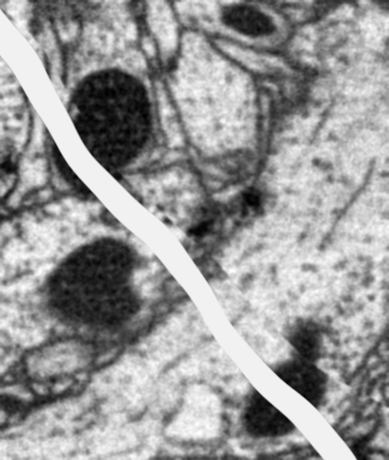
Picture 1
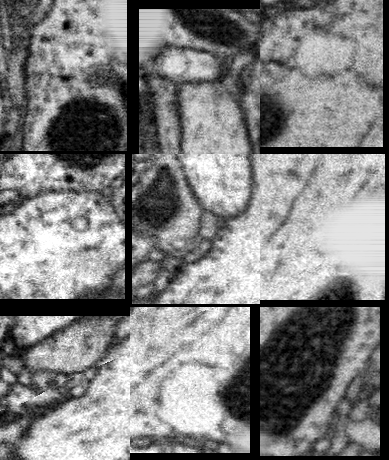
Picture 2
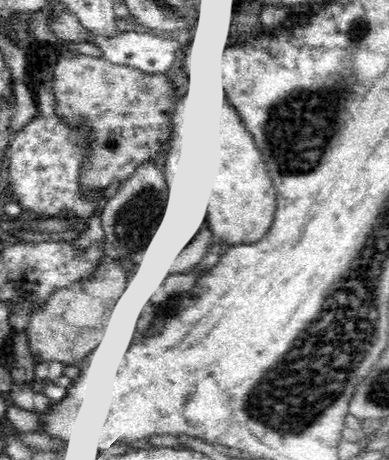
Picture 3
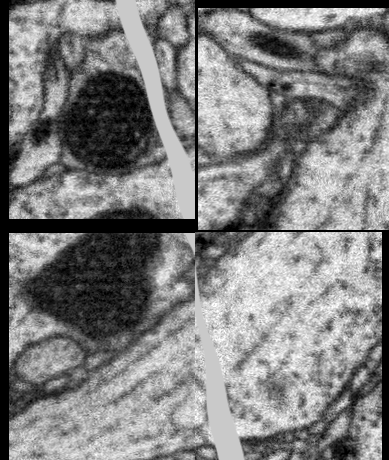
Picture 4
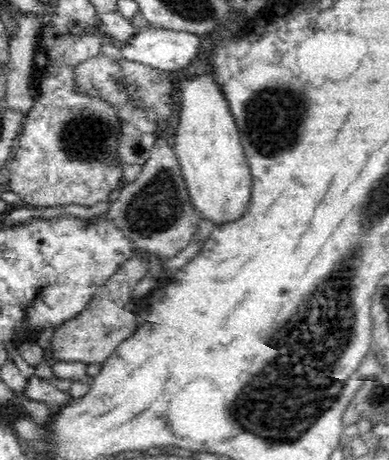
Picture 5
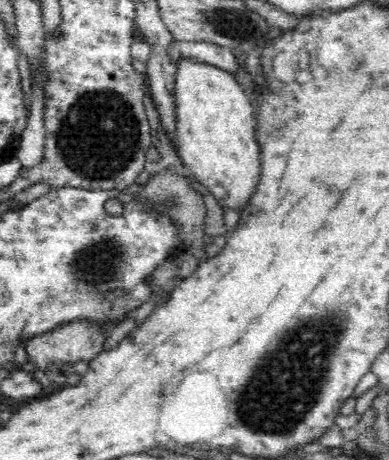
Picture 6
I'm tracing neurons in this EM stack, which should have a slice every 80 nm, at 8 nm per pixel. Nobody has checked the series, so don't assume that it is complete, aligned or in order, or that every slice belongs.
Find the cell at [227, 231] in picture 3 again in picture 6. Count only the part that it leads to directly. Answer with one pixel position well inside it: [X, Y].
[215, 120]

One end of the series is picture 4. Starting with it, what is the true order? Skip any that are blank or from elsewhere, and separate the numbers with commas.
4, 1, 6, 2, 5, 3

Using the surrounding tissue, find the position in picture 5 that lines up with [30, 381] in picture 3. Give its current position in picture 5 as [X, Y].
[58, 381]

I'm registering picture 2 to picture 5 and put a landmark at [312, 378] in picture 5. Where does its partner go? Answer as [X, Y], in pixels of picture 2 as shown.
[304, 368]

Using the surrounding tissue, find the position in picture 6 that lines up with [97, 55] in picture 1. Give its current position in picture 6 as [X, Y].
[91, 69]

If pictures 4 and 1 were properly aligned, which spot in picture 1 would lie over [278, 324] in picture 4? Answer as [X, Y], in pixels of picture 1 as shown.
[281, 315]

